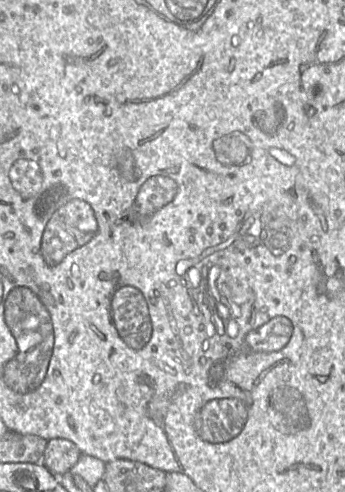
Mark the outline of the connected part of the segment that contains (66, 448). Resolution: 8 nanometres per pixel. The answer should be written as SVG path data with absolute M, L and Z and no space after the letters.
M63 438L50 439L41 464L53 475L61 476L77 463L81 455L82 452L72 441Z

